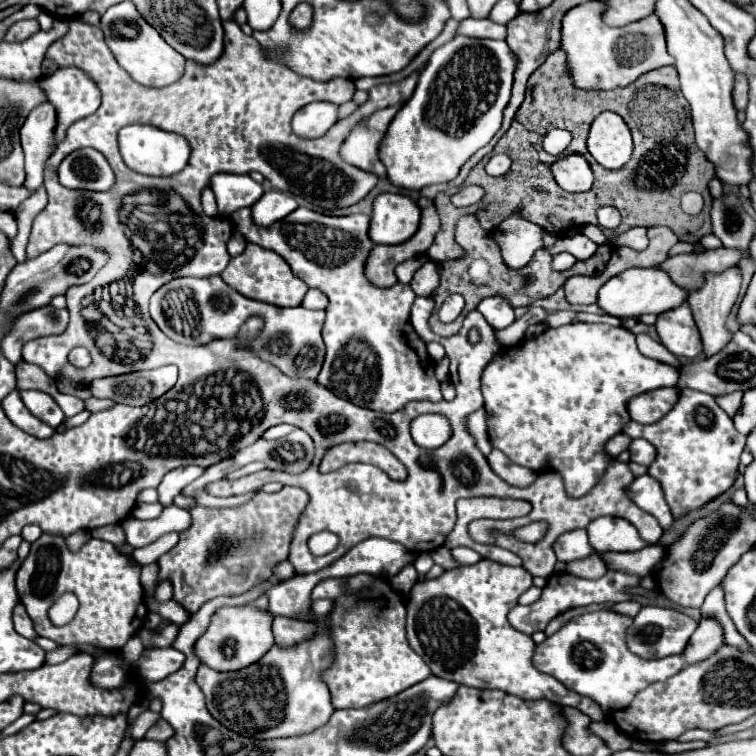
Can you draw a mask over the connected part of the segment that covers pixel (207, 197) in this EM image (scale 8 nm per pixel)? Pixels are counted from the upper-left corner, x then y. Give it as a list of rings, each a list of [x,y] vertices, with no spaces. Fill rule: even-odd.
[[[206,188],[202,192],[202,208],[208,216],[218,216],[218,210],[216,210],[216,200],[214,200],[214,192],[210,188]]]

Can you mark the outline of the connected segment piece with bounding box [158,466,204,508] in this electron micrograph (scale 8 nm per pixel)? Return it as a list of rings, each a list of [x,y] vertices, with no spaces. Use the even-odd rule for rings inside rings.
[[[184,466],[178,470],[172,470],[164,476],[164,480],[158,486],[158,498],[160,504],[166,508],[172,504],[174,496],[182,492],[184,486],[188,486],[190,482],[194,482],[196,478],[200,478],[204,474],[204,468],[200,466]]]

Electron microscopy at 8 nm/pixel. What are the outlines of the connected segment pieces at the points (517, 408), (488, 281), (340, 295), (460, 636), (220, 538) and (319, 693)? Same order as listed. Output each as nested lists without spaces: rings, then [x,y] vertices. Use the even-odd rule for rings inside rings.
[[[580,322],[548,328],[540,336],[526,338],[516,348],[502,350],[486,364],[482,374],[482,394],[490,442],[518,466],[534,472],[558,472],[564,478],[566,492],[578,498],[588,494],[600,482],[608,464],[614,460],[606,454],[604,446],[612,436],[622,432],[626,422],[630,422],[626,402],[648,390],[676,386],[676,382],[678,370],[642,356],[636,348],[634,334],[626,328]]]
[[[462,216],[458,220],[458,224],[455,227],[455,240],[464,248],[464,256],[458,258],[458,260],[446,260],[442,264],[438,264],[438,274],[440,274],[440,286],[436,288],[436,292],[432,294],[434,302],[436,302],[436,308],[440,306],[440,302],[444,300],[444,290],[448,292],[460,292],[464,298],[466,298],[466,306],[462,310],[462,314],[452,322],[452,324],[442,324],[436,316],[436,312],[430,316],[430,328],[432,332],[436,332],[438,336],[452,336],[456,334],[460,328],[462,328],[462,320],[464,316],[474,310],[478,306],[480,300],[484,300],[486,296],[504,296],[514,308],[516,306],[528,306],[532,304],[534,300],[538,298],[544,298],[544,296],[550,296],[554,294],[570,276],[576,276],[576,274],[584,274],[584,276],[594,276],[594,274],[600,274],[606,266],[606,262],[610,260],[610,246],[600,245],[596,253],[584,261],[576,261],[572,268],[568,268],[566,272],[556,272],[552,270],[552,258],[546,250],[538,250],[534,254],[534,258],[528,262],[528,266],[520,268],[520,270],[512,270],[504,264],[502,260],[502,254],[498,250],[498,244],[486,234],[486,230],[482,230],[476,222],[474,216]]]
[[[300,206],[294,210],[294,214],[288,214],[282,218],[282,222],[274,222],[274,226],[254,226],[254,220],[250,218],[250,208],[236,210],[230,216],[234,228],[248,240],[260,246],[266,246],[268,250],[274,250],[276,254],[282,254],[286,262],[290,262],[290,268],[302,282],[306,282],[308,288],[322,290],[330,304],[326,308],[326,322],[322,328],[324,344],[326,344],[326,360],[318,374],[318,382],[332,390],[338,398],[344,398],[356,406],[380,410],[380,412],[396,412],[406,406],[406,402],[412,400],[430,400],[440,402],[440,382],[434,376],[436,362],[429,356],[426,343],[418,338],[410,324],[410,306],[416,298],[410,286],[404,288],[376,288],[372,286],[364,274],[364,262],[374,246],[368,238],[368,224],[370,216],[364,214],[348,214],[348,216],[328,216],[322,212],[314,212],[310,208]]]
[[[480,560],[472,566],[460,566],[454,570],[446,570],[442,576],[432,580],[418,580],[410,594],[406,596],[406,636],[410,646],[420,654],[420,658],[430,666],[432,674],[438,678],[454,680],[462,686],[472,686],[478,690],[502,690],[522,700],[540,700],[546,698],[560,706],[574,706],[592,720],[602,720],[602,708],[592,698],[582,694],[574,694],[566,690],[556,678],[542,674],[532,664],[534,654],[534,640],[518,630],[514,630],[506,616],[518,604],[520,594],[532,586],[532,574],[522,566],[506,566],[494,560]]]
[[[284,486],[276,494],[258,492],[248,504],[238,508],[192,508],[192,526],[180,534],[180,542],[160,556],[160,580],[170,578],[174,600],[190,614],[216,598],[240,596],[256,584],[272,578],[272,566],[288,556],[294,524],[304,510],[308,496],[302,488]]]
[[[318,634],[294,648],[272,646],[262,660],[236,672],[216,672],[201,664],[196,684],[206,696],[208,712],[236,734],[258,740],[302,736],[326,724],[334,712],[328,688],[320,680],[320,672],[332,662],[332,656],[332,640]]]

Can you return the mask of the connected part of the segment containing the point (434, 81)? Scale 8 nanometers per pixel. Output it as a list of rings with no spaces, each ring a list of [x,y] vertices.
[[[458,36],[454,38],[450,44],[444,44],[442,48],[438,48],[434,52],[434,56],[430,58],[430,62],[426,64],[426,68],[420,72],[420,78],[418,78],[418,86],[412,94],[412,98],[398,110],[398,114],[394,116],[394,120],[390,122],[388,130],[386,130],[386,138],[380,142],[380,158],[382,158],[382,164],[386,166],[386,174],[388,174],[388,180],[398,186],[398,188],[406,188],[406,190],[422,190],[424,186],[430,186],[430,184],[442,184],[442,182],[450,182],[458,176],[458,170],[462,168],[462,164],[476,152],[480,150],[482,146],[486,146],[492,136],[496,134],[496,130],[500,128],[502,124],[502,112],[504,108],[508,106],[510,102],[510,94],[512,94],[512,82],[514,82],[514,70],[516,70],[516,56],[512,56],[512,50],[508,48],[508,44],[504,40],[480,40],[480,38],[466,38],[466,36]]]

